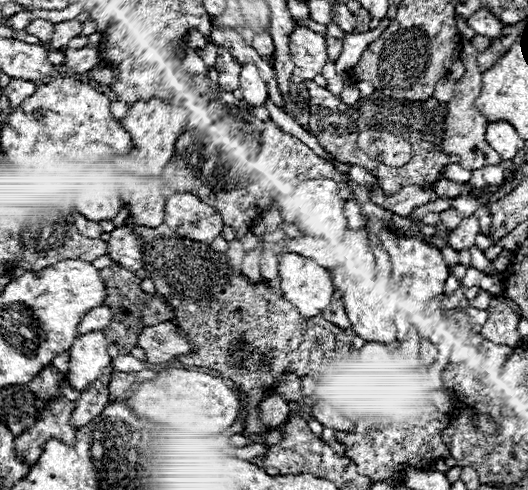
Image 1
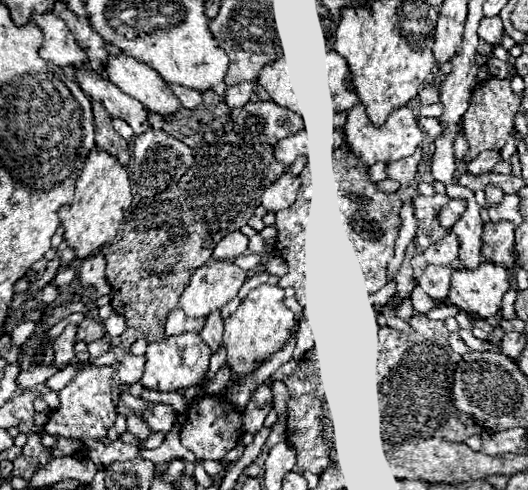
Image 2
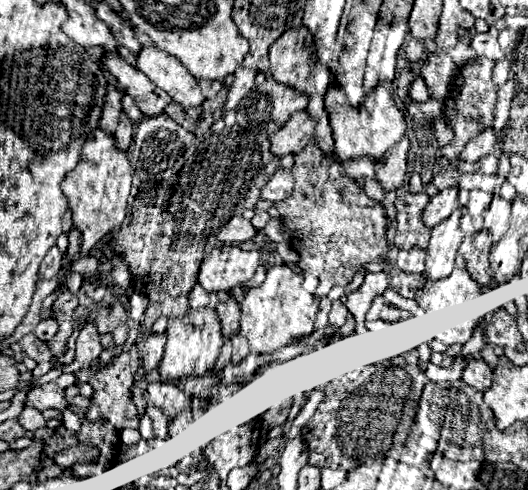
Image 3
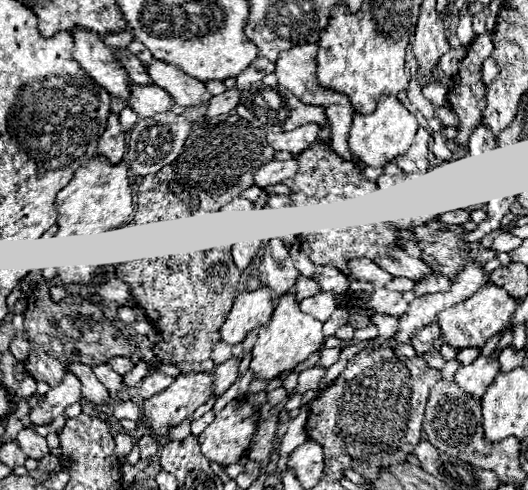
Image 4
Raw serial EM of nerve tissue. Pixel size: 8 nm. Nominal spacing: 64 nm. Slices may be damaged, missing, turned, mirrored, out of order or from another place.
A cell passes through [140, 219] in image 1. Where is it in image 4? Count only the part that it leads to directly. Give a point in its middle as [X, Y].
[297, 142]

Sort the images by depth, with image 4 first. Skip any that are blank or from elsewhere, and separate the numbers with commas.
4, 3, 2, 1

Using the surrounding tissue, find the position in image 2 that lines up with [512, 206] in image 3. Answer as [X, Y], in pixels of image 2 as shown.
[527, 203]

